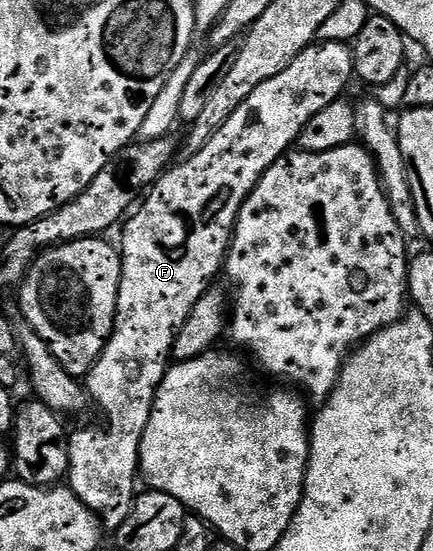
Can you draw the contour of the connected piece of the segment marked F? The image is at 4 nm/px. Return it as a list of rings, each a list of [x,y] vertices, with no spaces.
[[[320,40],[310,45],[298,54],[298,58],[294,58],[294,62],[290,62],[286,70],[282,70],[282,74],[262,82],[262,86],[258,86],[258,90],[254,90],[250,98],[246,98],[246,102],[230,114],[218,134],[214,134],[214,138],[210,138],[198,154],[183,159],[182,164],[169,167],[143,197],[144,205],[127,217],[118,243],[122,278],[112,337],[86,377],[91,403],[100,407],[105,424],[80,428],[68,437],[67,487],[82,498],[90,511],[96,513],[96,519],[105,529],[118,529],[126,518],[130,518],[132,504],[138,495],[136,480],[138,484],[140,443],[150,422],[156,388],[168,373],[172,347],[186,318],[190,318],[190,310],[194,310],[194,306],[198,306],[198,298],[213,287],[215,280],[212,279],[221,275],[244,199],[251,194],[254,186],[258,186],[269,166],[299,141],[306,122],[335,100],[341,99],[345,95],[344,87],[353,80],[352,49],[348,44]]]

